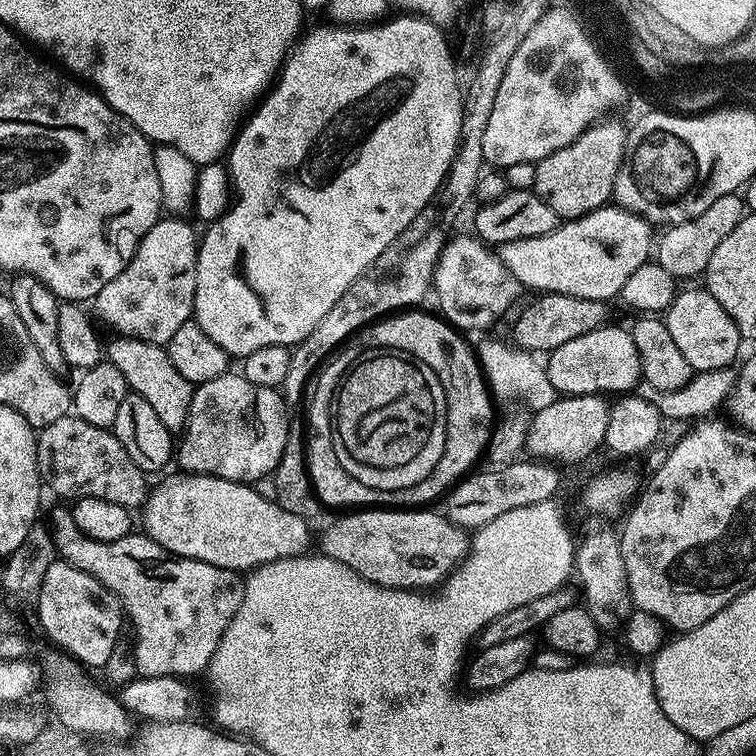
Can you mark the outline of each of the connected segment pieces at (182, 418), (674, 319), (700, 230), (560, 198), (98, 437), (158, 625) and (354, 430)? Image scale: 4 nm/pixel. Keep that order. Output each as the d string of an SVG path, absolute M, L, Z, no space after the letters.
M117 335L116 340L107 341L106 356L111 363L122 370L122 374L128 382L129 389L135 395L146 398L150 407L158 413L158 419L162 426L166 426L174 434L183 433L184 423L188 421L190 404L194 385L178 372L177 367L170 360L167 347L163 344L146 342L133 336Z
M703 287L677 291L663 321L670 330L670 338L674 338L674 343L678 345L678 350L682 350L686 362L690 362L693 373L731 368L737 363L736 355L742 347L738 326L734 318L722 310L722 302L718 302L718 298L714 298L714 294Z
M731 192L718 198L718 202L714 202L710 210L702 210L698 218L665 227L661 231L664 232L661 236L659 233L658 243L654 248L655 263L670 270L670 274L677 278L699 277L706 270L710 258L714 255L714 250L718 250L722 238L726 238L726 234L730 234L730 230L734 230L734 226L738 226L738 222L742 222L745 215L746 205L743 195Z
M604 118L599 122L587 128L586 131L580 135L574 142L570 142L570 146L562 146L562 150L554 150L554 154L550 154L546 158L535 161L536 173L534 174L534 191L538 194L538 198L542 198L542 202L546 202L546 206L550 206L550 210L554 210L557 217L564 220L576 220L579 216L590 214L594 210L605 207L613 199L612 191L614 190L614 182L618 178L618 170L624 165L624 153L628 147L628 133L625 125L620 125L618 121L613 118Z
M75 414L58 418L50 426L39 429L36 453L40 459L41 477L60 496L71 498L106 498L129 510L140 510L148 499L149 477L126 454L126 446L118 442L116 433L98 426L90 426Z
M67 507L56 508L52 512L52 524L50 531L56 543L56 555L70 566L78 570L86 570L94 578L98 578L105 584L111 592L120 600L120 607L124 609L125 617L130 621L132 628L136 631L136 670L141 676L179 676L181 678L192 678L195 672L203 673L207 669L210 658L214 658L214 650L218 650L218 642L222 642L222 634L226 634L226 626L238 614L238 606L242 606L244 597L244 580L241 573L231 572L222 566L210 566L210 562L198 562L194 558L176 556L172 552L167 552L158 542L154 542L147 534L129 534L118 538L114 542L98 542L98 538L90 538L78 530L78 522L74 522L71 511Z
M387 350L371 354L349 367L334 397L336 450L338 461L359 482L395 492L422 482L442 458L446 394L438 374L418 357Z

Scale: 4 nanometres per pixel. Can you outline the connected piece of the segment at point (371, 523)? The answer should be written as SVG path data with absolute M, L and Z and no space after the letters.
M376 506L371 510L352 510L341 520L336 520L324 533L319 533L319 551L332 560L350 566L362 578L387 588L406 588L409 590L432 590L444 583L461 564L470 551L470 536L465 529L459 528L448 520L447 515L434 510L389 510Z

